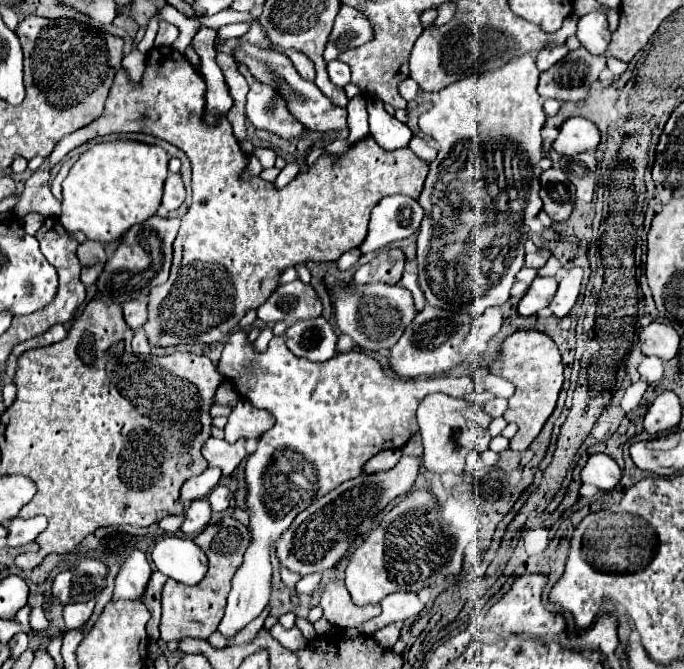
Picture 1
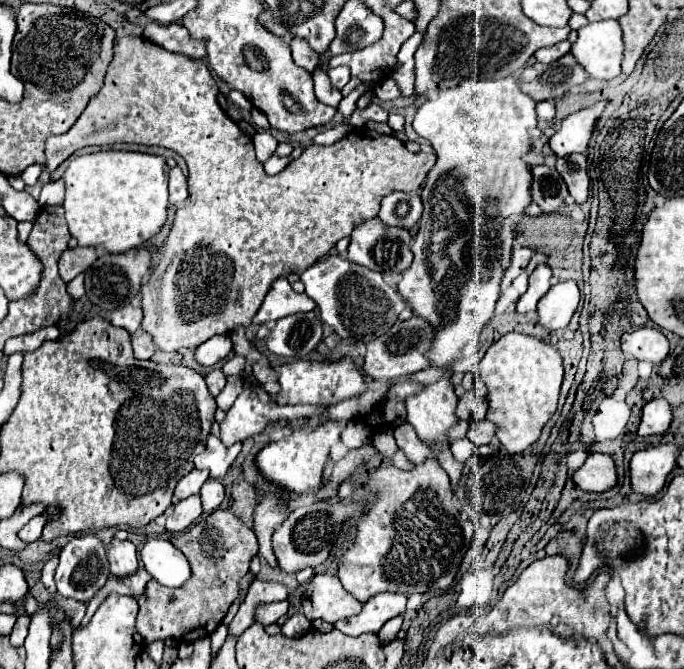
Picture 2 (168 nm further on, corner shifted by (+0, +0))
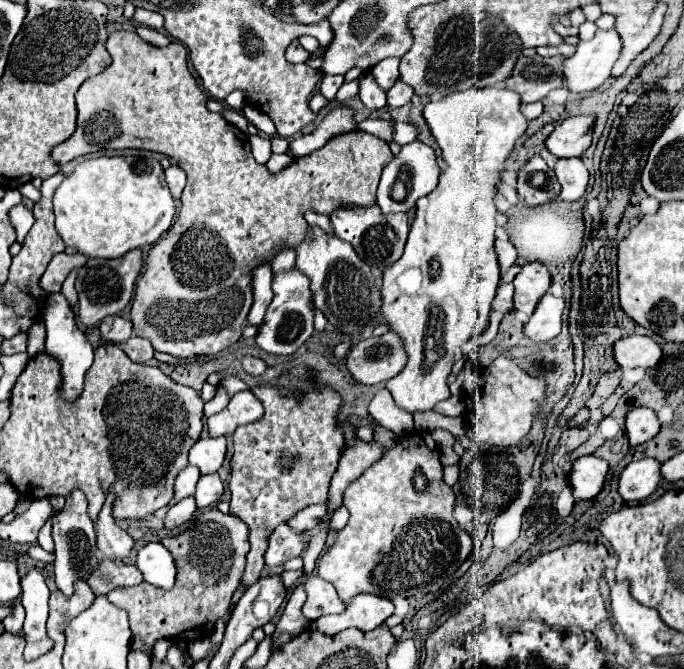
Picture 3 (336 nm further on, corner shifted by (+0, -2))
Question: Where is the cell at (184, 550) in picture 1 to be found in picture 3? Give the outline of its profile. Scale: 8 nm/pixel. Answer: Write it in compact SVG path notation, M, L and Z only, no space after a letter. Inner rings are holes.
M148 542L144 548L140 548L136 566L144 574L144 580L154 586L172 588L176 584L178 570L174 558L160 542Z

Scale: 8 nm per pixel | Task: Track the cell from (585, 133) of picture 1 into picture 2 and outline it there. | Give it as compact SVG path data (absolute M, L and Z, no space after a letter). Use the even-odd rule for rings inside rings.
M596 104L592 108L584 108L580 112L570 114L568 118L564 118L560 122L560 128L554 132L554 136L548 142L550 150L556 156L570 156L574 152L586 154L588 142L592 138L596 120L602 114L602 110L604 110L604 106Z

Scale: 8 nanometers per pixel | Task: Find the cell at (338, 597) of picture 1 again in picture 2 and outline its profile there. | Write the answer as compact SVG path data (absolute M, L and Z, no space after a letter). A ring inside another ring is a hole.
M314 574L310 578L310 584L308 584L308 590L302 598L302 612L308 620L324 620L324 622L336 622L338 618L348 618L348 616L354 616L358 614L358 610L362 610L362 602L358 602L356 598L352 598L344 588L342 584L338 582L336 576L332 574Z

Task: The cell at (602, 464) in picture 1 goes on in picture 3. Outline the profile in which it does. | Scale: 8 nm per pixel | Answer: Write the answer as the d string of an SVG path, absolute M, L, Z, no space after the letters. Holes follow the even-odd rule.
M582 456L572 464L568 476L576 500L592 500L604 488L608 474L608 462L596 456Z

